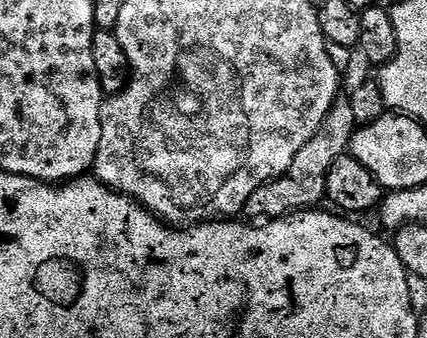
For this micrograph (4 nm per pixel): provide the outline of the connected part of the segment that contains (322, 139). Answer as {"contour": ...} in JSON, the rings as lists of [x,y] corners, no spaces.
{"contour":[[[338,99],[331,107],[327,119],[323,119],[323,127],[319,127],[317,134],[295,155],[291,167],[282,177],[268,181],[251,199],[247,199],[243,213],[249,219],[264,219],[278,221],[280,217],[289,217],[293,213],[300,213],[303,209],[315,209],[326,200],[327,171],[331,171],[331,163],[335,159],[349,153],[349,144],[353,138],[353,130],[358,128],[355,115],[351,112],[351,103],[347,99]]]}

